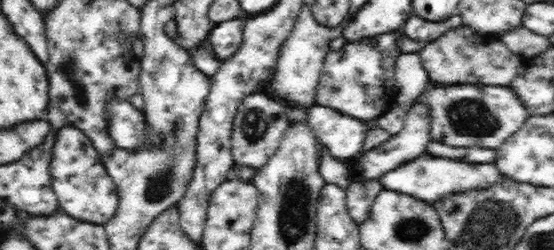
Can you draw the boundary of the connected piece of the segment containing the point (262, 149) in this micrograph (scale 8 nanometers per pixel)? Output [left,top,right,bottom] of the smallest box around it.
[231,90,288,170]

